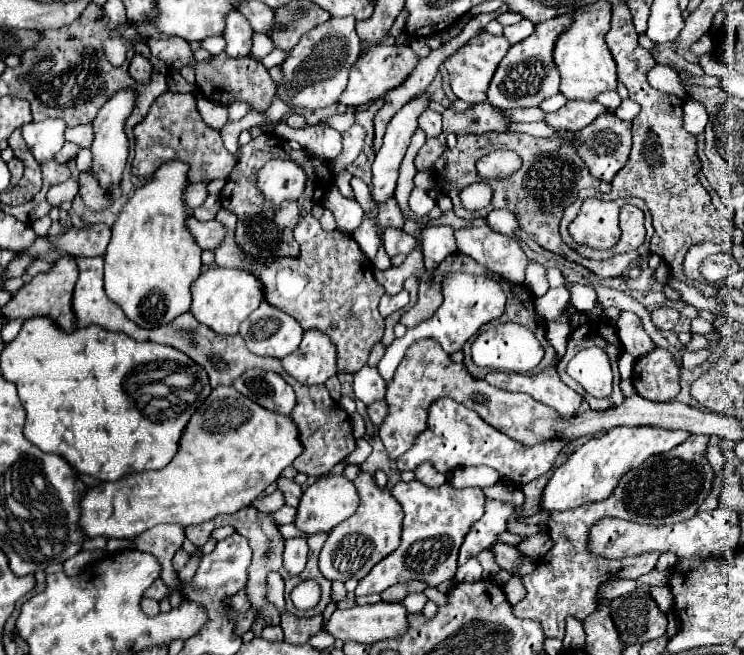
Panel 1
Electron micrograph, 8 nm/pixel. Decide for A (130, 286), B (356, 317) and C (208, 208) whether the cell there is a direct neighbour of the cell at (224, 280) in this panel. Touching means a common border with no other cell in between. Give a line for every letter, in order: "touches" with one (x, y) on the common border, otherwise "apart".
A: touches (190, 291)
B: touches (248, 272)
C: apart

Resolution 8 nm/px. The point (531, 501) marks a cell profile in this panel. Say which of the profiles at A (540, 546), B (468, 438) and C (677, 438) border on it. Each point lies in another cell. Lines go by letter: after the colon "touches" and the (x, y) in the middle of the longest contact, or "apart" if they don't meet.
A: apart
B: touches (536, 477)
C: touches (541, 498)

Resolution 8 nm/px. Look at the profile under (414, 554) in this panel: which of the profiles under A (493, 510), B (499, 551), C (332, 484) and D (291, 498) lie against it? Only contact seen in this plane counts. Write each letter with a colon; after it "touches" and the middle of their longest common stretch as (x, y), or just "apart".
A: touches (467, 532)
B: apart
C: apart
D: apart

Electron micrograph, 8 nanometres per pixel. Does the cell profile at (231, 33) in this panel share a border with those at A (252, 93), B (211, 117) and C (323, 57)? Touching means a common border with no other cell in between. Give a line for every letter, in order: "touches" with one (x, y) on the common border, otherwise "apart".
A: touches (236, 57)
B: apart
C: apart

